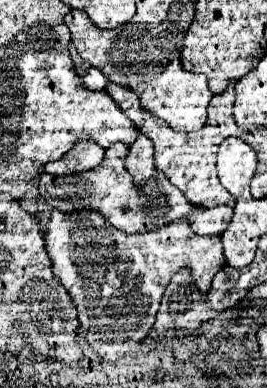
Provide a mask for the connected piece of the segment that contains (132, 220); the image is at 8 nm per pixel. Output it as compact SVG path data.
M117 142L117 146L111 146L105 150L105 160L97 170L89 174L75 174L73 178L57 178L53 174L41 174L39 180L39 194L43 200L47 200L49 206L59 208L61 212L73 212L73 210L83 210L83 208L93 208L101 212L115 228L133 234L133 232L145 232L145 226L157 226L157 216L163 216L167 220L175 218L187 218L187 222L193 226L193 232L197 234L217 234L221 236L231 218L233 218L233 208L220 206L212 209L199 208L191 204L179 188L169 184L165 180L165 174L155 174L143 190L133 188L131 176L125 168L125 156L127 156L127 146Z

